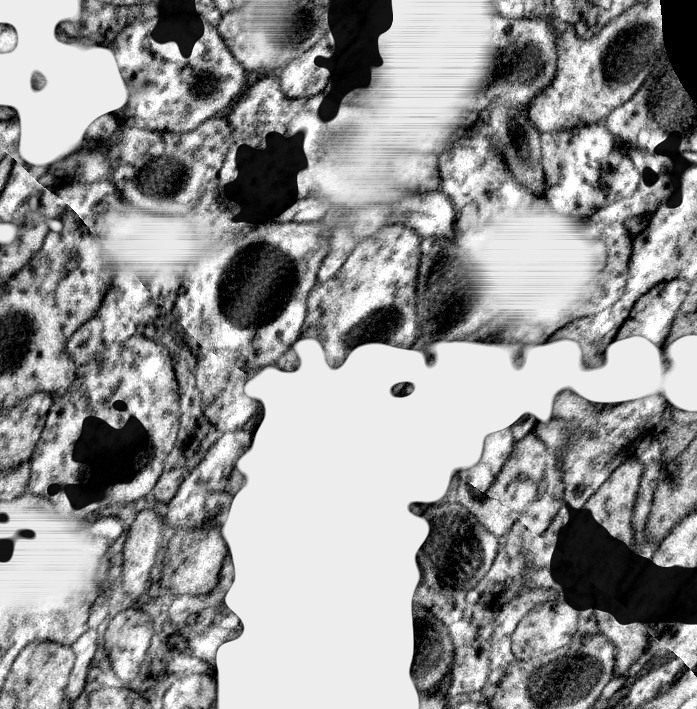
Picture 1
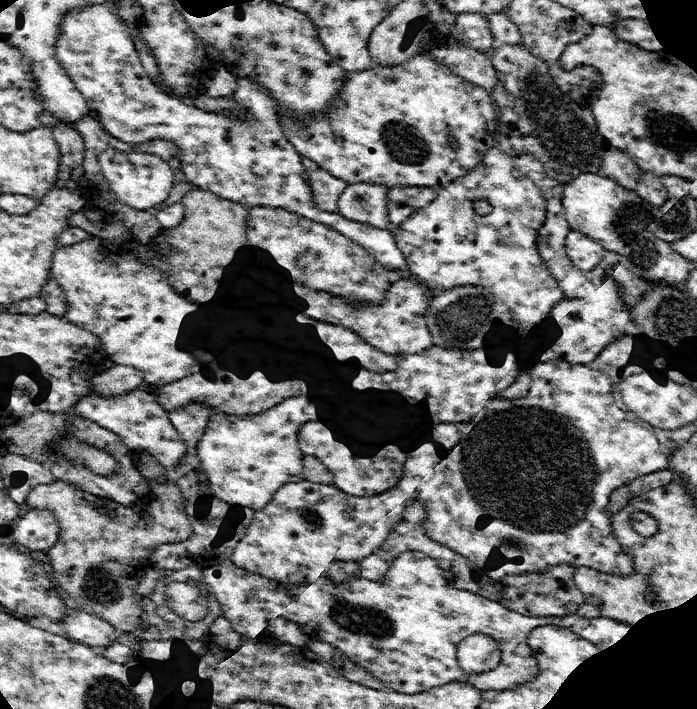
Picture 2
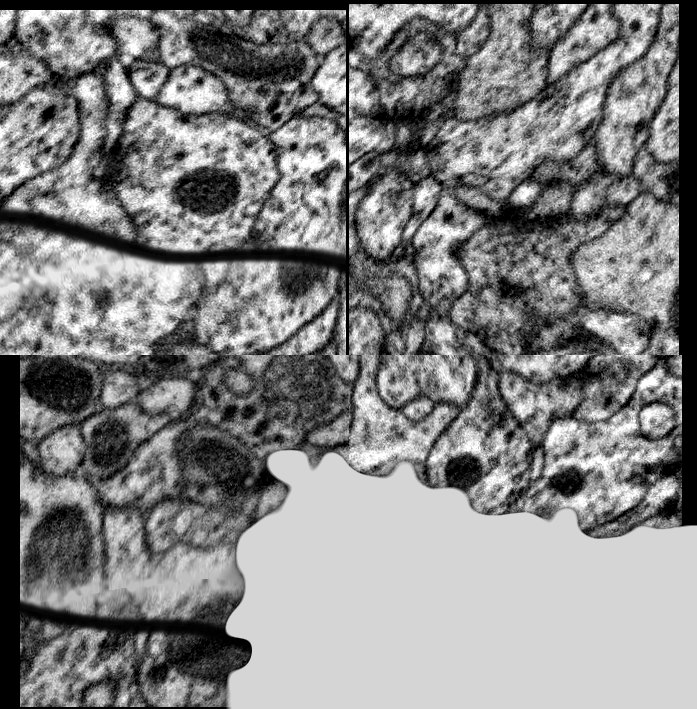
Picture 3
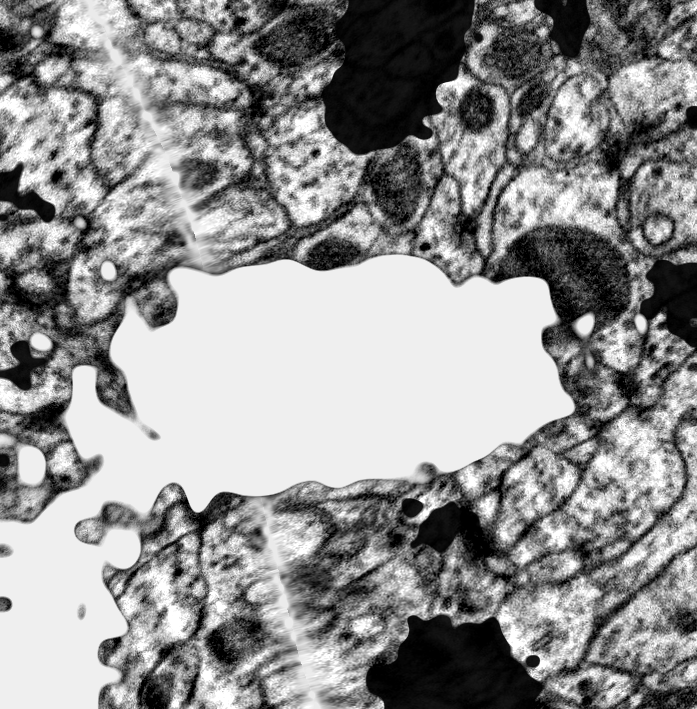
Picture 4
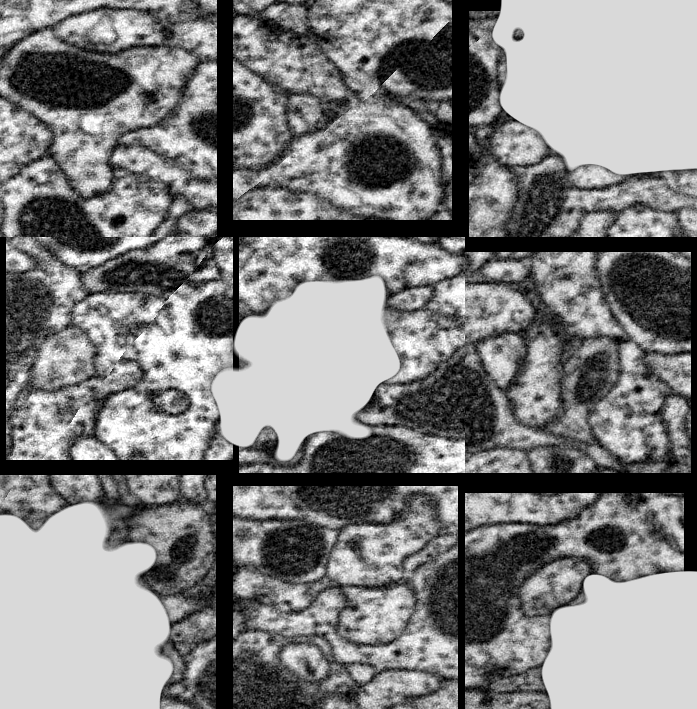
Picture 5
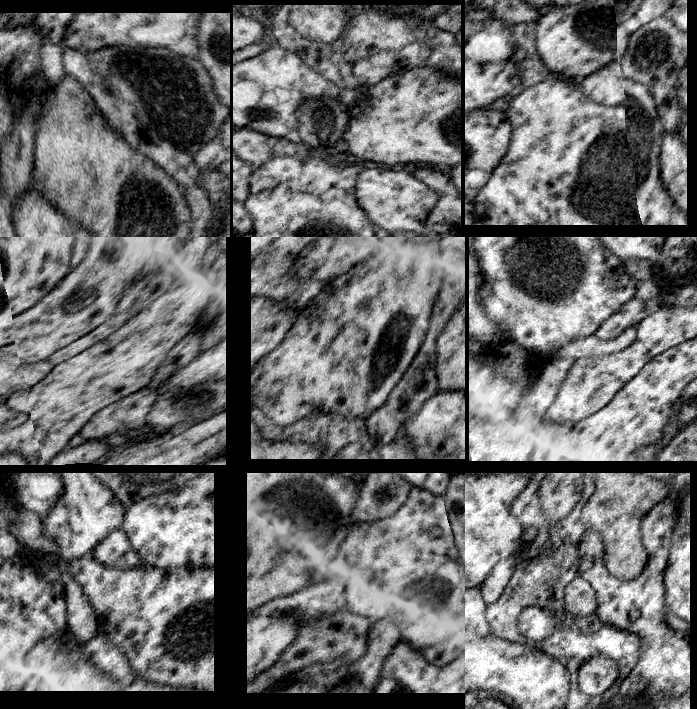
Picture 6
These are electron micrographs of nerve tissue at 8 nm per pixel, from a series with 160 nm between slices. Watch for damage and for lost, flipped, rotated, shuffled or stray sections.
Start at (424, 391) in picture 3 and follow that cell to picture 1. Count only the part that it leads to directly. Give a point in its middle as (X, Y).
(366, 316)

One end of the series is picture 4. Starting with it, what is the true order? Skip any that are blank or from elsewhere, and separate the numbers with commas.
4, 2, 3, 6, 1, 5

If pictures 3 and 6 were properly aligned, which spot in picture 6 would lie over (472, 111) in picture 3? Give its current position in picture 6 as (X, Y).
(609, 494)

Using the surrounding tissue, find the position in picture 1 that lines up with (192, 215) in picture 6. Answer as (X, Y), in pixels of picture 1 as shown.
(473, 657)

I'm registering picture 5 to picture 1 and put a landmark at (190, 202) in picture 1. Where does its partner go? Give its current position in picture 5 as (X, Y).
(342, 135)

